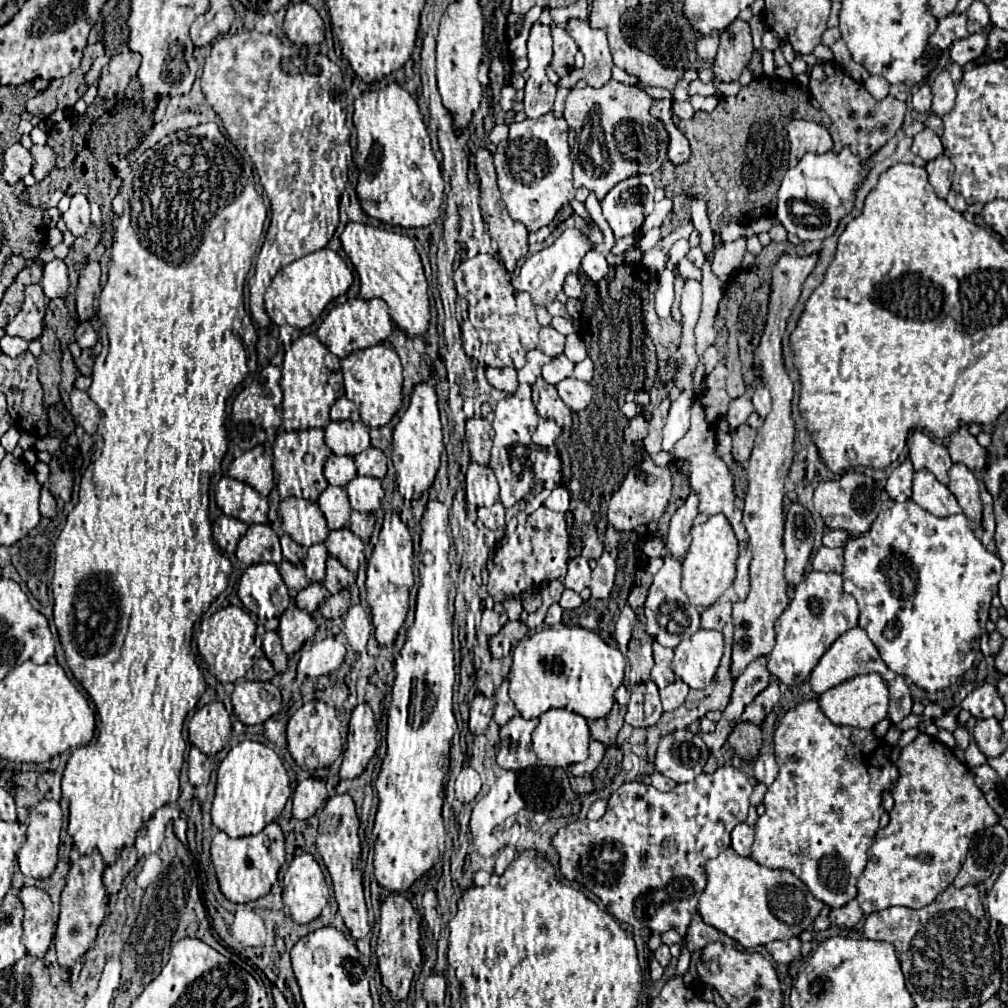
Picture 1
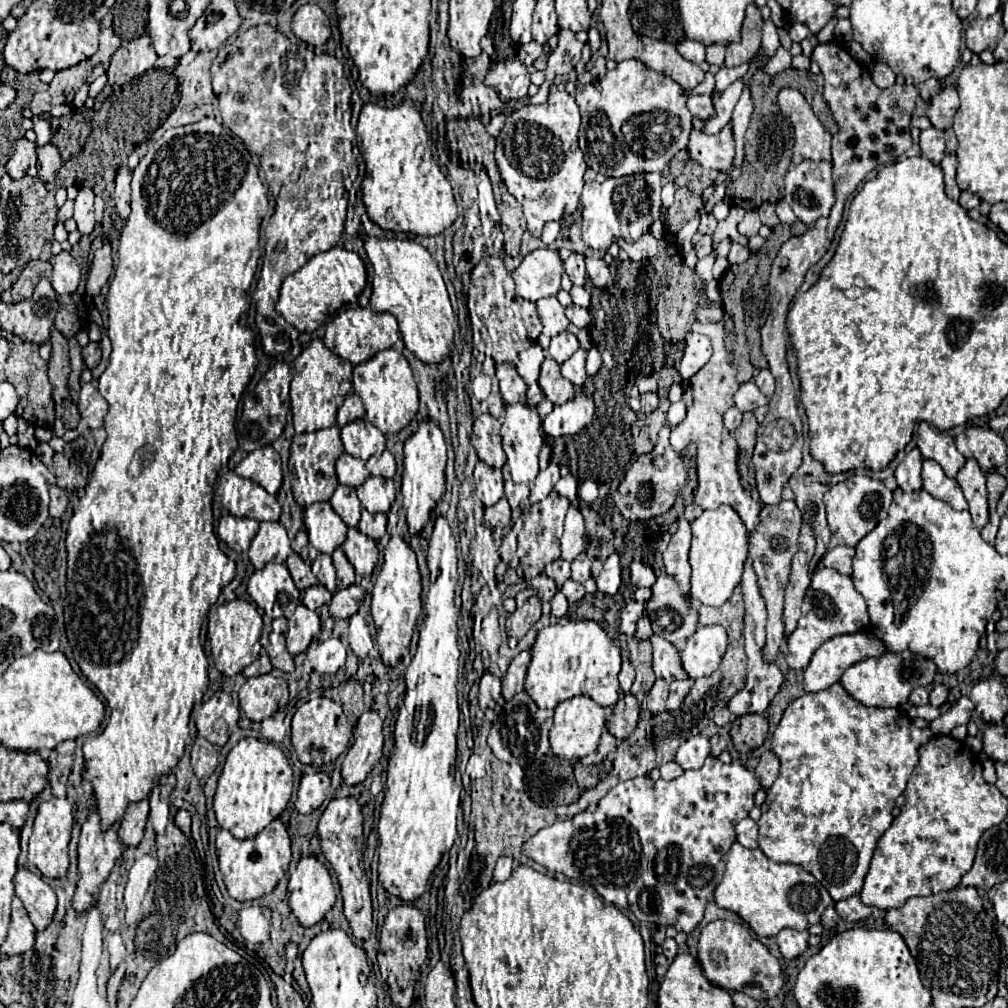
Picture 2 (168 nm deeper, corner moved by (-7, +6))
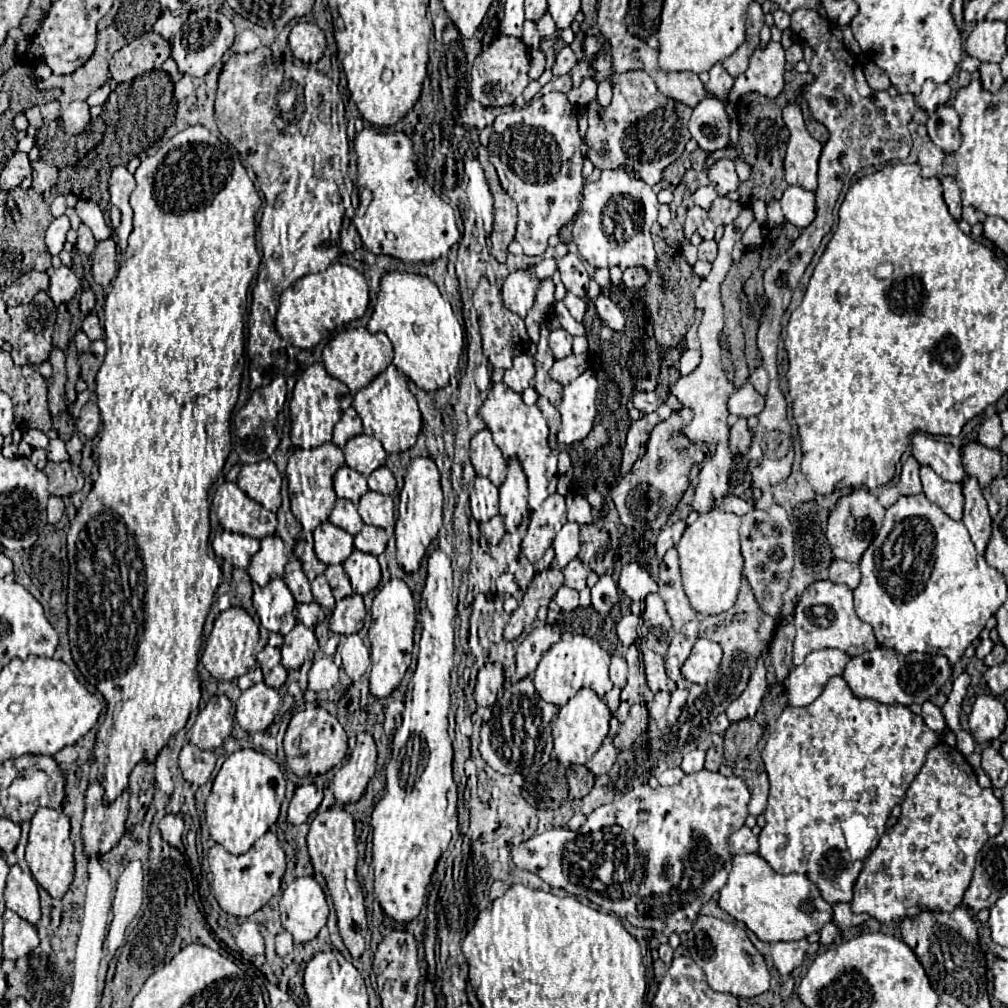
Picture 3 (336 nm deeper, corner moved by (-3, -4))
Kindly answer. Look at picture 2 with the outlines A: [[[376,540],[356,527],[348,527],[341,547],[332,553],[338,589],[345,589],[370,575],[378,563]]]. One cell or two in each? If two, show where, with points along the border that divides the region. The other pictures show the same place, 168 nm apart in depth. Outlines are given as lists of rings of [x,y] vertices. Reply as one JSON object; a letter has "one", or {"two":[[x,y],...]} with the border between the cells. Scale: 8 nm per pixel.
{"A":{"two":[[341,547],[352,565],[357,578]]}}

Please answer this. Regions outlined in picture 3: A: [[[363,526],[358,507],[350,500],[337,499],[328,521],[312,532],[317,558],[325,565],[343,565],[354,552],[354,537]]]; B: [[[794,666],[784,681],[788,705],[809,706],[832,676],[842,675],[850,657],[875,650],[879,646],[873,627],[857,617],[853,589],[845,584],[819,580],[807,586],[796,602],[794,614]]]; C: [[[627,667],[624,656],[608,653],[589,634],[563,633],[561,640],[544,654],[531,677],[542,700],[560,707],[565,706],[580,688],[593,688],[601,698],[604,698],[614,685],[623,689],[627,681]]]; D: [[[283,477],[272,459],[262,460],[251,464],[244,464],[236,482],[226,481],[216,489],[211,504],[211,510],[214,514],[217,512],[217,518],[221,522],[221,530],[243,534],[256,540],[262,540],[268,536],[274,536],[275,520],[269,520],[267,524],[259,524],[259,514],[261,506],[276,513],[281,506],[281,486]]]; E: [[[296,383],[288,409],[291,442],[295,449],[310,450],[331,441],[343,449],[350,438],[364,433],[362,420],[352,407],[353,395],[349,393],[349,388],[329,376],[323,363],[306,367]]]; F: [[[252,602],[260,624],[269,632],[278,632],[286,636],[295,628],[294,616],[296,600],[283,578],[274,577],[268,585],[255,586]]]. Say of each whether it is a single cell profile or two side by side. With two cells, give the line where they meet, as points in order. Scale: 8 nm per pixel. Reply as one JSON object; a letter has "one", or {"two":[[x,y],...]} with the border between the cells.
{"A":{"two":[[328,521],[344,529],[353,537]]},"B":{"two":[[849,657],[839,649],[823,647],[811,651],[798,665],[794,665]]},"C":{"two":[[611,654],[609,657],[608,675],[614,684]]},"D":{"two":[[236,482],[254,501],[261,505]]},"E":{"two":[[351,407],[349,406],[341,414],[333,427],[332,440]]},"F":"one"}

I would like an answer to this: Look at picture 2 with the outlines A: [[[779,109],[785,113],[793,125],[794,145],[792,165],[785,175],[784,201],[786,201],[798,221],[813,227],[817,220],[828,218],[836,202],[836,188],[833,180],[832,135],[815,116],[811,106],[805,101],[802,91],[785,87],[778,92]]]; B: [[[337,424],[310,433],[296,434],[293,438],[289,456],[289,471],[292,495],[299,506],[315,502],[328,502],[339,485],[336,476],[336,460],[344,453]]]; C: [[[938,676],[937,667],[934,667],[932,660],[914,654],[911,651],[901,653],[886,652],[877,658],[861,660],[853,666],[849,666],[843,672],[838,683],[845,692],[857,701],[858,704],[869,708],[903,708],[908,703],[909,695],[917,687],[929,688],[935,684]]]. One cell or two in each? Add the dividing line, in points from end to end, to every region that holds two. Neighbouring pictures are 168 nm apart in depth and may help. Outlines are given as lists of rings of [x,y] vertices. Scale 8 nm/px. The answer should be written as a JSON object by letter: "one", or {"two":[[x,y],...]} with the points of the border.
{"A":{"two":[[831,161],[824,159],[802,159],[798,163],[793,164]]},"B":"one","C":"one"}

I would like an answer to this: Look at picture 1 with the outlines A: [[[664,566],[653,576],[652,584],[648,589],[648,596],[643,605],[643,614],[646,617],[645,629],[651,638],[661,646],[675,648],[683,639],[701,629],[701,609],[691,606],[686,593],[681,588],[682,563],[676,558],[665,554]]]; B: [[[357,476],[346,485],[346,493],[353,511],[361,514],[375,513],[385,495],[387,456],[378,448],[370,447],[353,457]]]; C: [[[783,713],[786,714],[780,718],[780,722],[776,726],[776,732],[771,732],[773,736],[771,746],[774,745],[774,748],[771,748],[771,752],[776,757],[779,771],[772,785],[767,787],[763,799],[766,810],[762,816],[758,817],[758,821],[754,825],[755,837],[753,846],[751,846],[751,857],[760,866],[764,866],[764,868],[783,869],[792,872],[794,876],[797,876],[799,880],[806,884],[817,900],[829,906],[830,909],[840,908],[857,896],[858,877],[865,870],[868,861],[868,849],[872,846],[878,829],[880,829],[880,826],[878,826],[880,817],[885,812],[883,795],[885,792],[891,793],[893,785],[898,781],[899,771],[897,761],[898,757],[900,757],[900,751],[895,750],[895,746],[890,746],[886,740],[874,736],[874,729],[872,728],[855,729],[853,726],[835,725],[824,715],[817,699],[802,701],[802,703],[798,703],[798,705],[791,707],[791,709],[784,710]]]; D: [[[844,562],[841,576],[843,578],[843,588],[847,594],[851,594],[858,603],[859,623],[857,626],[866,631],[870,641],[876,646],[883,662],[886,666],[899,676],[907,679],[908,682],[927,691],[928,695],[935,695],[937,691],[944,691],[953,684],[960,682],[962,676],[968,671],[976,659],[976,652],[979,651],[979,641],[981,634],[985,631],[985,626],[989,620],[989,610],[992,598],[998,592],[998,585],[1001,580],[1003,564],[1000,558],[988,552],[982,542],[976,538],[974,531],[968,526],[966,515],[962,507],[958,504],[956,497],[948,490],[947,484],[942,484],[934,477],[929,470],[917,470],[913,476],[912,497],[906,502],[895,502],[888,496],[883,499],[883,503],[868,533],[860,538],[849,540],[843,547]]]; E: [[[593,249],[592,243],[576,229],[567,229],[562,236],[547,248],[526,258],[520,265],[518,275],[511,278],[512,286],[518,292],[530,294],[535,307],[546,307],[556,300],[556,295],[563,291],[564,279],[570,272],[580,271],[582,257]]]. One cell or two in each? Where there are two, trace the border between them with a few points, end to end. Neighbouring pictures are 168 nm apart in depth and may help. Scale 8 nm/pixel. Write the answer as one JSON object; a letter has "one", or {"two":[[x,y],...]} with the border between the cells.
{"A":"one","B":{"two":[[357,475],[377,477],[383,482]]},"C":"one","D":{"two":[[910,499],[939,517],[962,513]]},"E":"one"}

